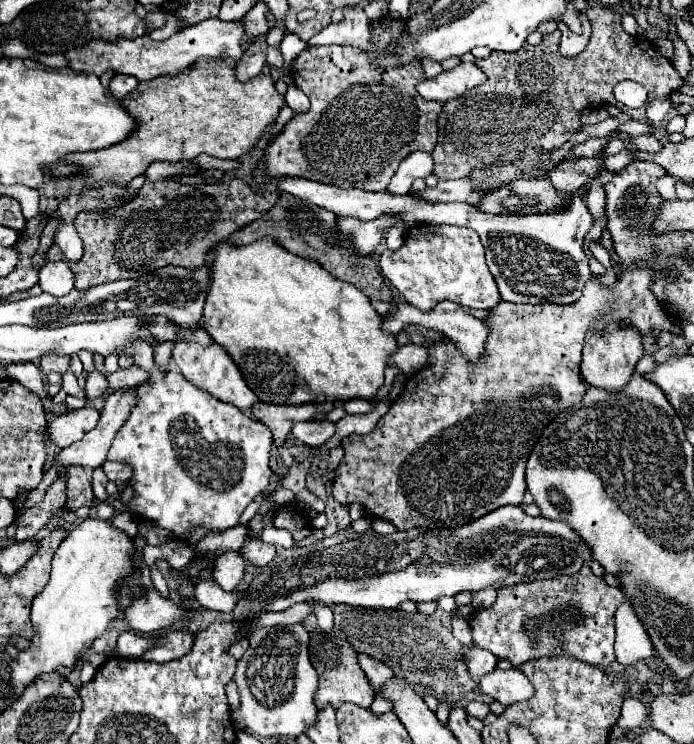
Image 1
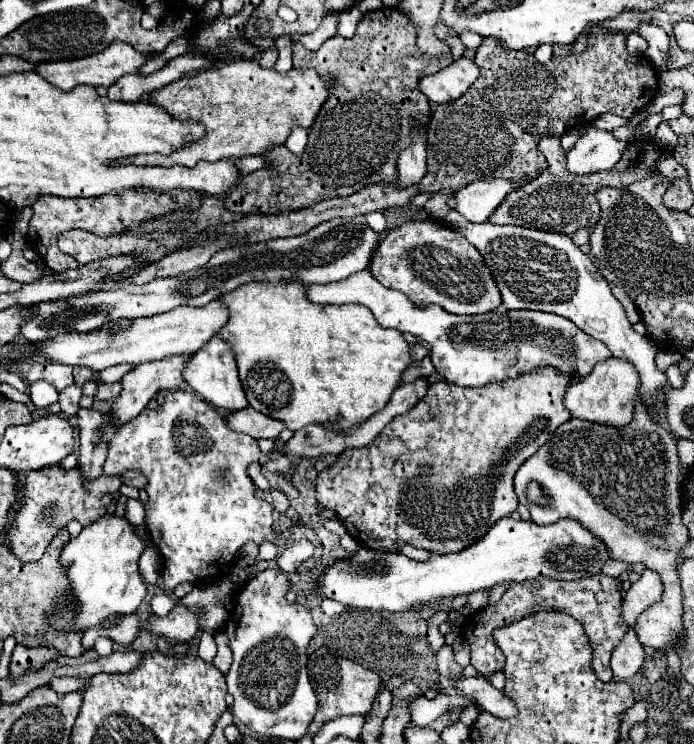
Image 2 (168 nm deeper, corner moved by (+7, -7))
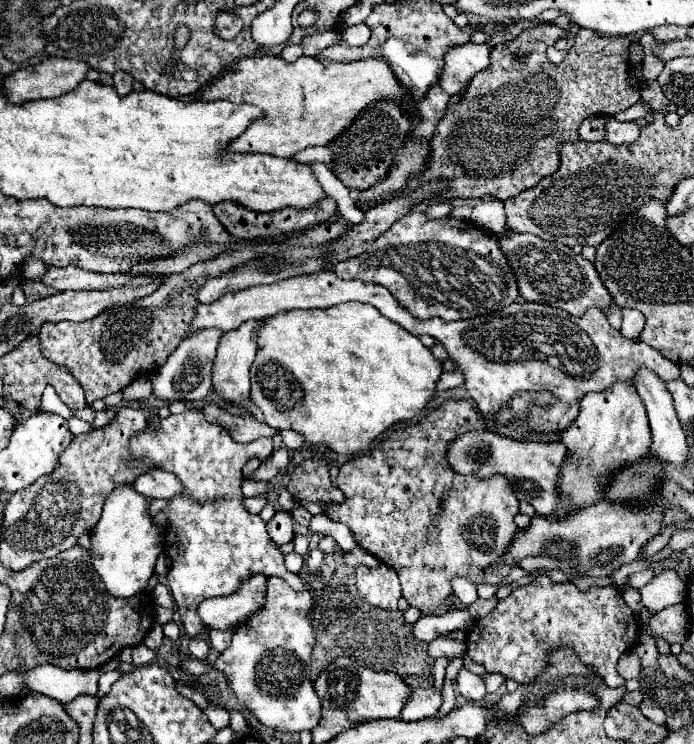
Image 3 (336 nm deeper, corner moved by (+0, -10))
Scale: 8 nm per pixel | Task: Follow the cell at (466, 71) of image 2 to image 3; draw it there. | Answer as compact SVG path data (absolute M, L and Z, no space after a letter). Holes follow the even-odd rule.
M462 44L450 48L444 56L444 70L440 74L438 84L450 96L458 96L474 78L474 74L482 72L490 64L490 48L486 44Z

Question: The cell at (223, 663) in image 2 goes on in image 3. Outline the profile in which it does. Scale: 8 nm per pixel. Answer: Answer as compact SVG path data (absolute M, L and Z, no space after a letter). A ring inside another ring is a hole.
M210 630L208 634L210 634L210 642L212 642L212 648L214 648L214 650L222 652L224 648L230 646L232 630L224 630L224 632L220 632L220 630Z

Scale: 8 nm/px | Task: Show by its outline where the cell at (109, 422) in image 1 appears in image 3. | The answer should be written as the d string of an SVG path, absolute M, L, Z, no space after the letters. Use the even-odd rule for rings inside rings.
M216 328L200 330L200 334L194 334L192 338L186 338L180 342L180 346L168 356L166 364L160 366L160 370L154 372L152 376L152 394L160 400L180 400L180 402L196 402L202 400L212 384L210 384L210 372L212 372L212 362L216 356L216 346L220 340L222 332Z

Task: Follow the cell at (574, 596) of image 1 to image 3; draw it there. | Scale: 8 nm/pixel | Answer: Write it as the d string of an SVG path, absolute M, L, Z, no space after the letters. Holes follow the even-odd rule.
M546 574L530 578L522 586L514 586L510 596L468 630L468 656L482 664L486 672L498 672L504 678L528 684L546 666L546 656L538 656L536 644L548 642L554 646L572 646L580 660L604 678L610 688L624 686L616 670L618 658L630 650L638 638L638 618L624 602L616 586L592 586L580 592L574 582L552 582Z

